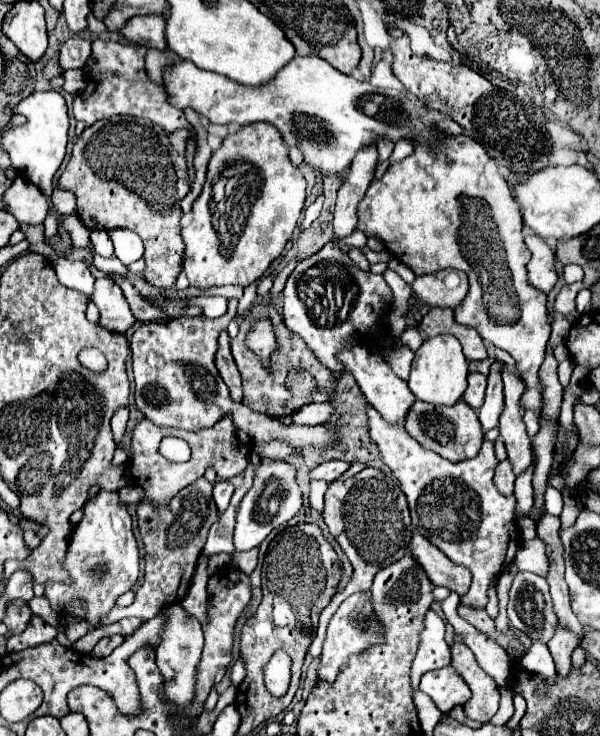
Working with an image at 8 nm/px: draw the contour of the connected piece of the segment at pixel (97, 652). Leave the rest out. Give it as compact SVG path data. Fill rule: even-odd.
M111 635L111 637L103 637L97 645L95 645L95 649L93 649L93 657L107 657L119 643L123 643L125 641L125 637L123 635Z

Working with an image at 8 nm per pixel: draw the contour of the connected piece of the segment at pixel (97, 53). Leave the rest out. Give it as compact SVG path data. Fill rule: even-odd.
M93 41L93 73L87 75L89 85L83 93L79 93L73 101L73 115L77 121L85 121L85 125L93 125L99 119L109 119L113 115L133 115L145 117L159 125L165 133L173 133L179 129L187 129L193 133L193 127L183 117L181 109L175 109L169 103L169 95L163 87L153 85L145 73L145 47L141 45L123 45L115 41ZM91 79L95 83L91 93Z

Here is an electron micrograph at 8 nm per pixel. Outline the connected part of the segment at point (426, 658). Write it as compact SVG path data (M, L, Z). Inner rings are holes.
M429 609L423 617L419 651L411 667L411 685L417 687L423 673L447 667L449 663L451 647L445 643L445 623L433 609Z

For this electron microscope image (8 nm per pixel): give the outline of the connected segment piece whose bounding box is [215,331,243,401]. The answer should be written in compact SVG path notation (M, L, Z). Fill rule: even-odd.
M223 331L221 337L219 337L219 349L217 349L217 355L215 355L215 365L223 377L223 381L227 383L229 391L231 391L231 399L233 401L241 401L243 399L243 387L241 387L241 375L239 375L239 369L233 361L233 355L231 355L231 349L229 349L229 333Z

